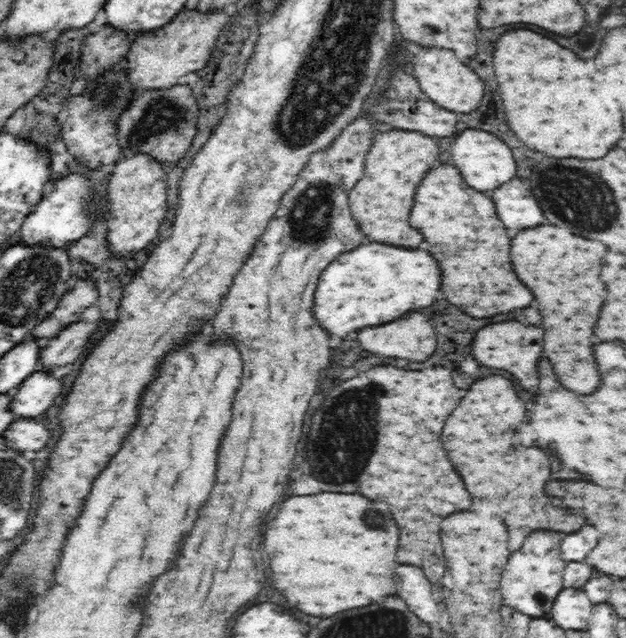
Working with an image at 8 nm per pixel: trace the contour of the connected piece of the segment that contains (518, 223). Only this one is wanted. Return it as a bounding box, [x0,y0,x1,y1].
[492,179,548,231]

